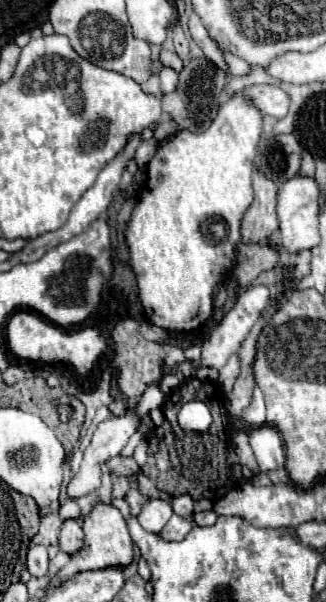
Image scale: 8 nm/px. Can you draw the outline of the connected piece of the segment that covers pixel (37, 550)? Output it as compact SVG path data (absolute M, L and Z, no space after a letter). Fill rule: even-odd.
M31 545L27 553L27 569L31 577L43 577L47 573L47 549L43 545Z

